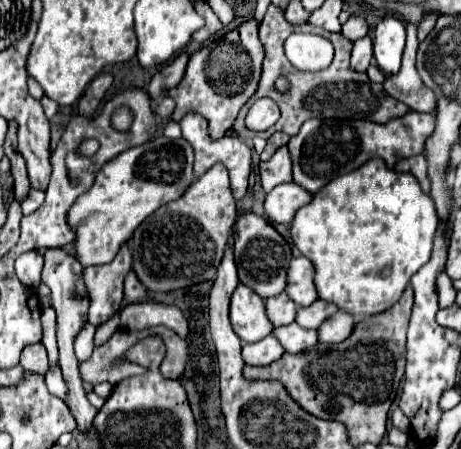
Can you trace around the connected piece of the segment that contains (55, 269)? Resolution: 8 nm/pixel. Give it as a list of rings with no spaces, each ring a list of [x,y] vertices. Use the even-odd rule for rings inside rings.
[[[47,248],[45,250],[45,268],[43,268],[43,282],[51,290],[51,306],[57,312],[57,344],[59,344],[59,366],[61,374],[67,384],[67,406],[71,408],[77,428],[81,432],[91,428],[91,422],[97,414],[97,410],[87,402],[85,390],[83,390],[83,378],[79,376],[79,362],[73,354],[73,340],[81,332],[81,328],[87,324],[87,312],[89,312],[89,298],[87,298],[87,286],[83,284],[83,264],[67,254],[63,248]]]

